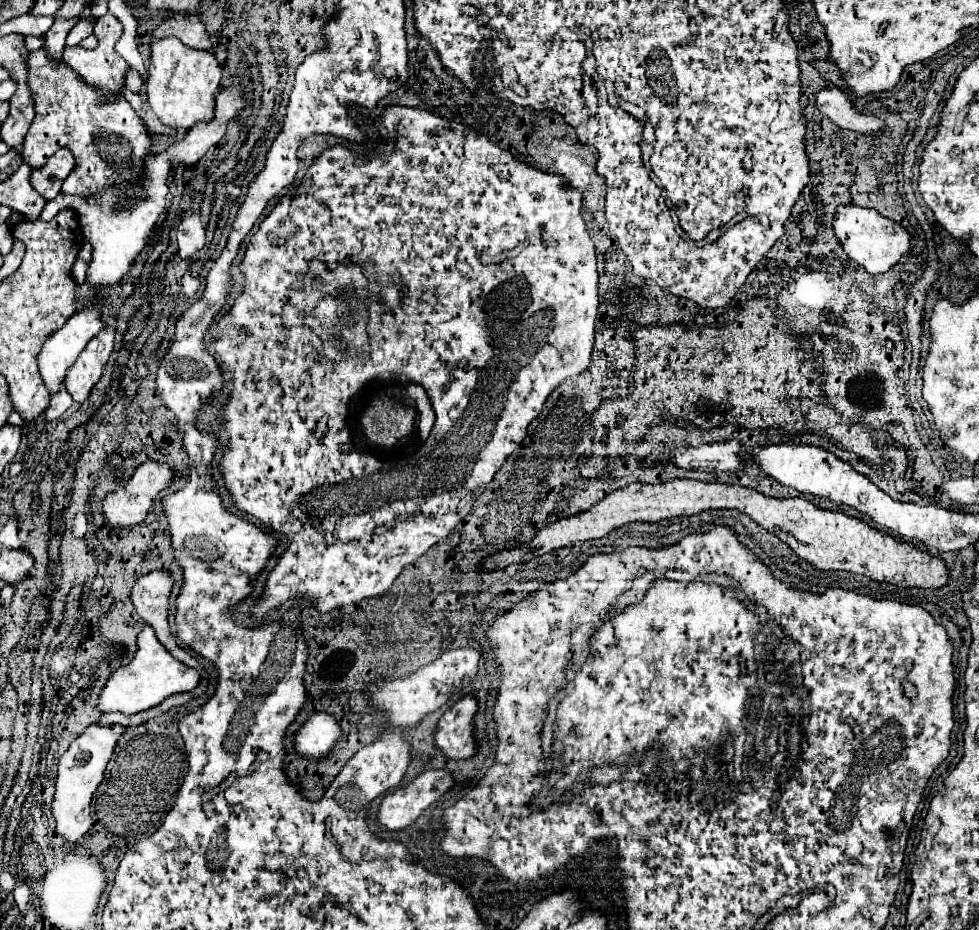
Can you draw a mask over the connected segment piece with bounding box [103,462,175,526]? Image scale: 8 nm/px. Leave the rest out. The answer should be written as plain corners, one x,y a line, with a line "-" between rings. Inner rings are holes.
145,462
141,464
135,474
131,476
131,480
127,482
127,488
119,488
117,492
109,494
103,502
103,514
109,520
109,524
113,526
135,526
141,524
147,514
153,510
153,502
157,498
159,492
163,492
165,488
169,488
169,484
173,482
175,472
171,470
169,464
161,464
161,462

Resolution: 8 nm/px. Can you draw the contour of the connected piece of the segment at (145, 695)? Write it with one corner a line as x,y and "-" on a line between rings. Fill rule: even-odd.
145,626
137,638
137,654
131,660
129,666
119,668
117,672
111,674
111,678
107,680
101,696
99,696
99,710
103,712
121,712
125,716
131,714
139,714
143,710
149,710
157,704
161,704
165,698
173,696
173,694
183,694
183,692
191,692
199,680
201,674
195,668
185,666
183,662
175,660
169,650
157,640
155,630
151,626

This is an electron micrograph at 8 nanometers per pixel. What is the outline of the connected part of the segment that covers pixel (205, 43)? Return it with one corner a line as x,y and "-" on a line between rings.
171,16
165,18
159,28
153,32
155,38
175,36
185,46
195,50
213,50
213,44
205,32
203,22
197,16

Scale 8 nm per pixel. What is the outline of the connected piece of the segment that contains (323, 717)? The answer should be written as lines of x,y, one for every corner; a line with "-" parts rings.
315,712
297,732
295,748
301,756
309,760
321,760
325,754
331,752
339,736
341,728
335,722
335,718
323,712

